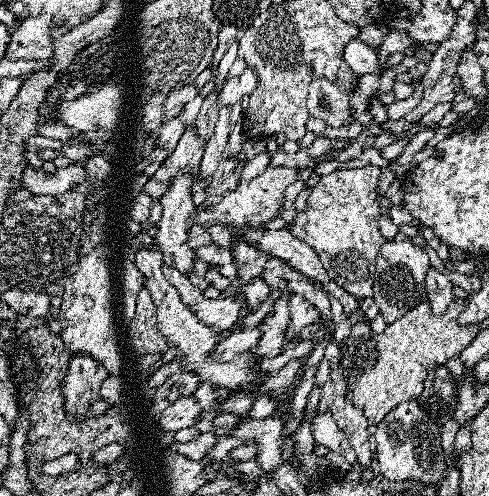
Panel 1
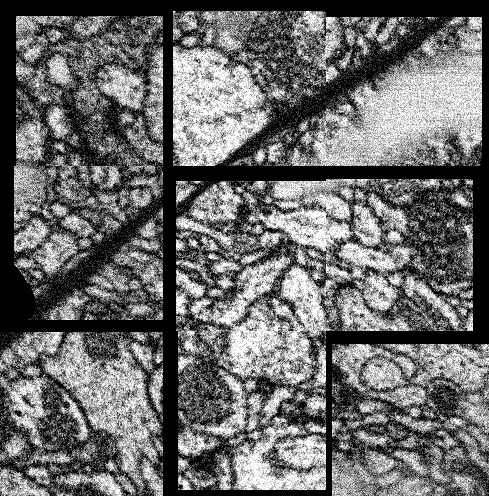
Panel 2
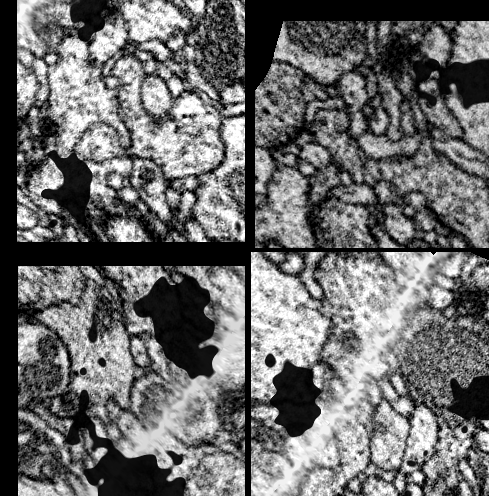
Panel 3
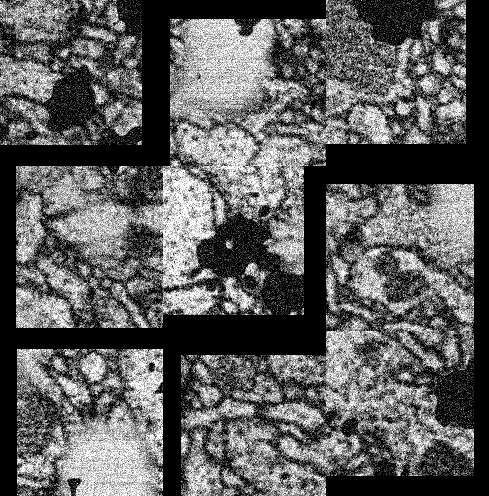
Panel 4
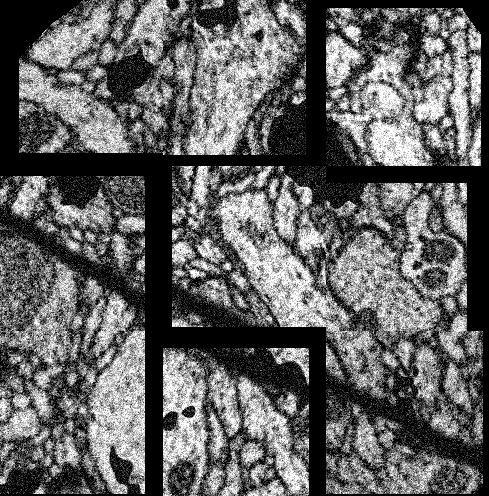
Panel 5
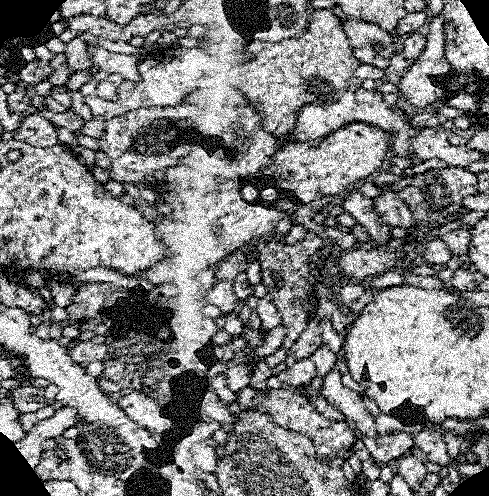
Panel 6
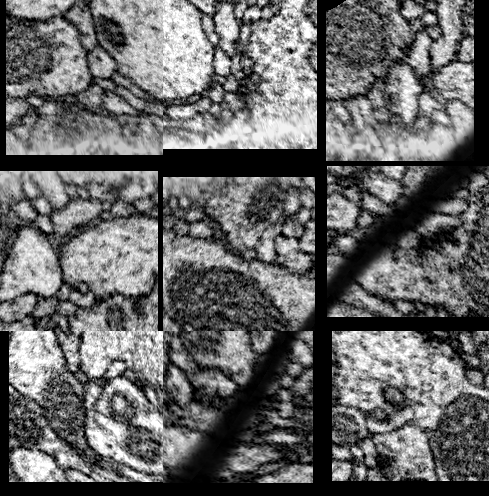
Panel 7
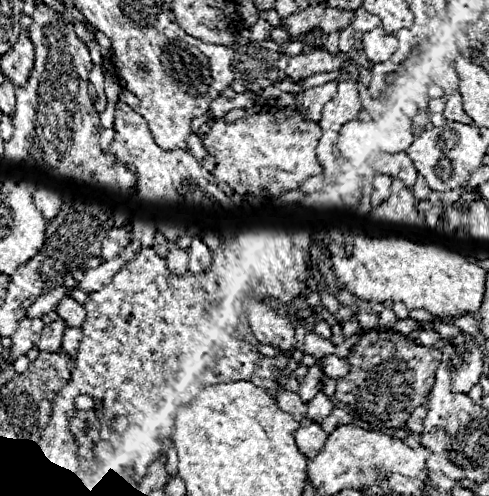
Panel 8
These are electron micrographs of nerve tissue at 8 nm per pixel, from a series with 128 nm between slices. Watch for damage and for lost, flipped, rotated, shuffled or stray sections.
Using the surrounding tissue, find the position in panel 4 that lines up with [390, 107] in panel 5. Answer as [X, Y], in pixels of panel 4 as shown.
[251, 157]

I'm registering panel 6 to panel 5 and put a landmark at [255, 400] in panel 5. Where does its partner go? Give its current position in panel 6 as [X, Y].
[395, 235]

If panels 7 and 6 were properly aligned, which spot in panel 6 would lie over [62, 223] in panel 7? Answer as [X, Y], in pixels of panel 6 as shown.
[424, 133]

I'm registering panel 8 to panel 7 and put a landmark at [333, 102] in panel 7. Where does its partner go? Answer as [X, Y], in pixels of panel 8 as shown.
[75, 336]

